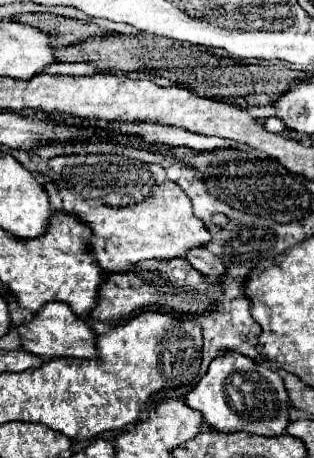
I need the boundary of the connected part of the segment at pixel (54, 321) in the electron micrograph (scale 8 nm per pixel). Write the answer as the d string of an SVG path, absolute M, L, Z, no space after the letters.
M48 302L40 308L38 314L26 324L26 320L18 326L20 344L24 350L40 356L40 358L60 358L60 356L74 356L74 358L94 358L96 356L96 336L88 328L84 320L74 316L68 304Z

